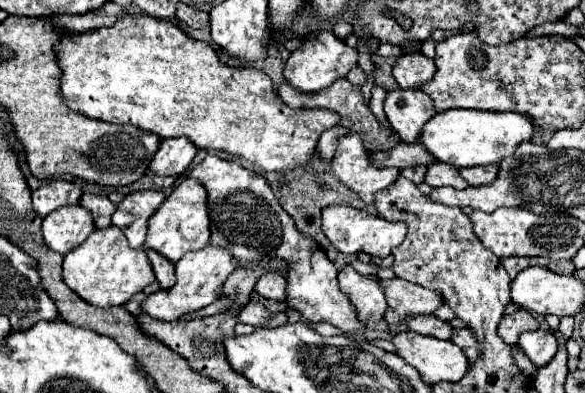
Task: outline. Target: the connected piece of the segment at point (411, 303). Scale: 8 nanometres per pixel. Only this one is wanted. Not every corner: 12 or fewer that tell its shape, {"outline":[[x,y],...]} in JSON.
{"outline":[[379,279],[391,333],[407,331],[403,319],[429,315],[443,297],[405,279]]}

